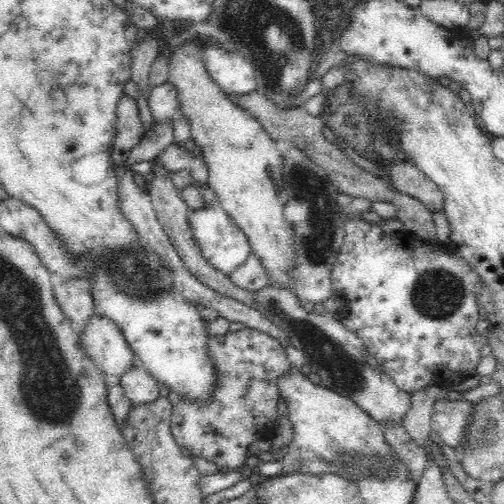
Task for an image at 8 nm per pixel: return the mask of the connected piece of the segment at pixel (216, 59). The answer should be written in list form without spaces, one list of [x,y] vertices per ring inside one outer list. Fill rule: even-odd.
[[[200,44],[202,47],[202,59],[204,59],[204,65],[208,69],[208,73],[212,75],[212,80],[216,81],[216,84],[227,94],[248,94],[252,91],[256,91],[256,79],[255,68],[252,63],[240,55],[237,51],[227,51],[226,49],[218,46],[212,46],[208,44]]]

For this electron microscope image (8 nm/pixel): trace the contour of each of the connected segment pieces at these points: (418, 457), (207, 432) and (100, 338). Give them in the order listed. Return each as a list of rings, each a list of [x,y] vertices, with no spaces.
[[[394,421],[380,425],[393,452],[406,463],[410,479],[418,484],[427,463],[426,452],[420,445],[416,444],[416,441],[412,440],[402,425],[398,425]]]
[[[248,327],[211,336],[207,340],[207,355],[214,362],[216,385],[207,399],[190,401],[180,397],[171,417],[176,442],[214,462],[218,471],[241,470],[243,480],[250,479],[253,468],[244,465],[248,446],[264,438],[267,426],[272,434],[278,414],[280,378],[296,370],[284,349],[272,335]]]
[[[94,313],[85,327],[79,329],[79,343],[105,377],[114,375],[122,378],[136,364],[133,350],[128,346],[120,327],[108,317]]]

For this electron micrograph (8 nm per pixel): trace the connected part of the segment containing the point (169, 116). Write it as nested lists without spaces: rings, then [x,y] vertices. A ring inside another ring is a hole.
[[[170,83],[153,87],[147,100],[155,123],[174,122],[178,115],[179,102],[176,89]]]

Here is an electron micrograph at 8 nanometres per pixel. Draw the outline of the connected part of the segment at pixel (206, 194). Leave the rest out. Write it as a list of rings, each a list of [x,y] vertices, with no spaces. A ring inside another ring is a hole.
[[[203,185],[200,198],[204,199],[204,206],[198,210],[192,209],[188,214],[188,225],[195,240],[198,242],[205,260],[214,266],[220,273],[230,276],[251,253],[250,244],[246,234],[236,225],[232,217],[220,206],[216,200],[215,192],[207,185]]]

